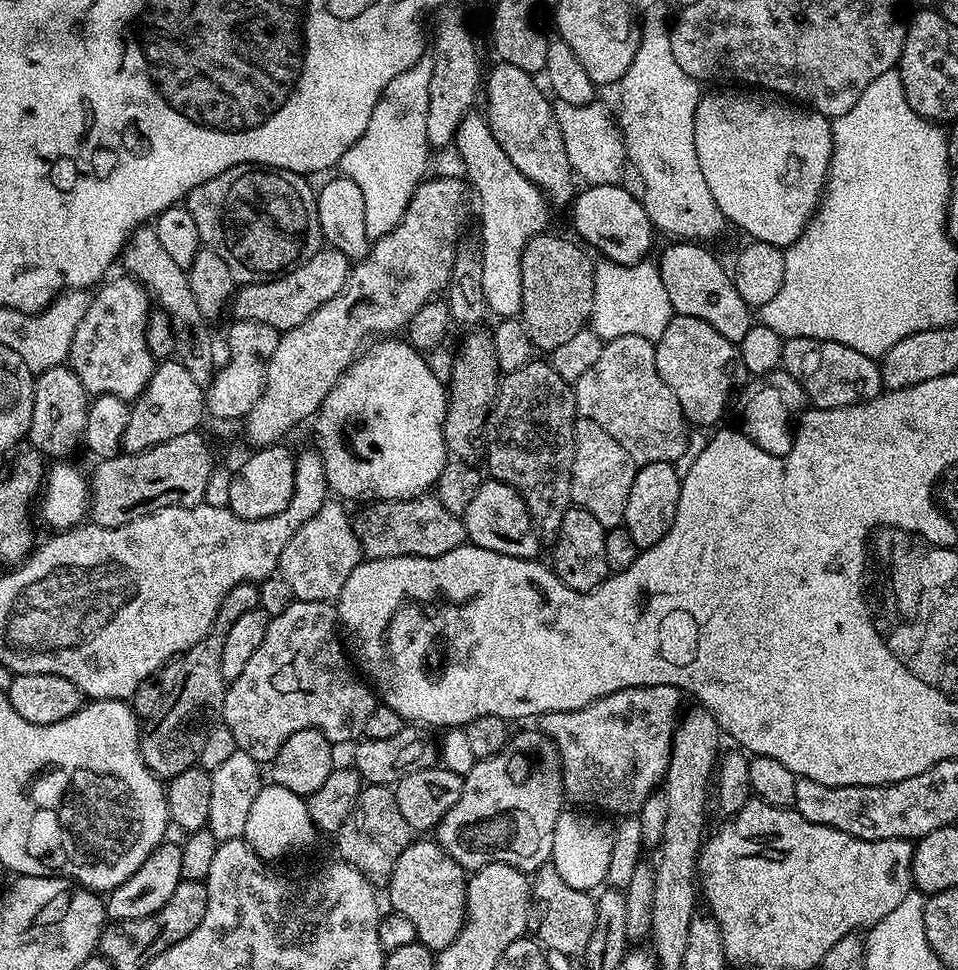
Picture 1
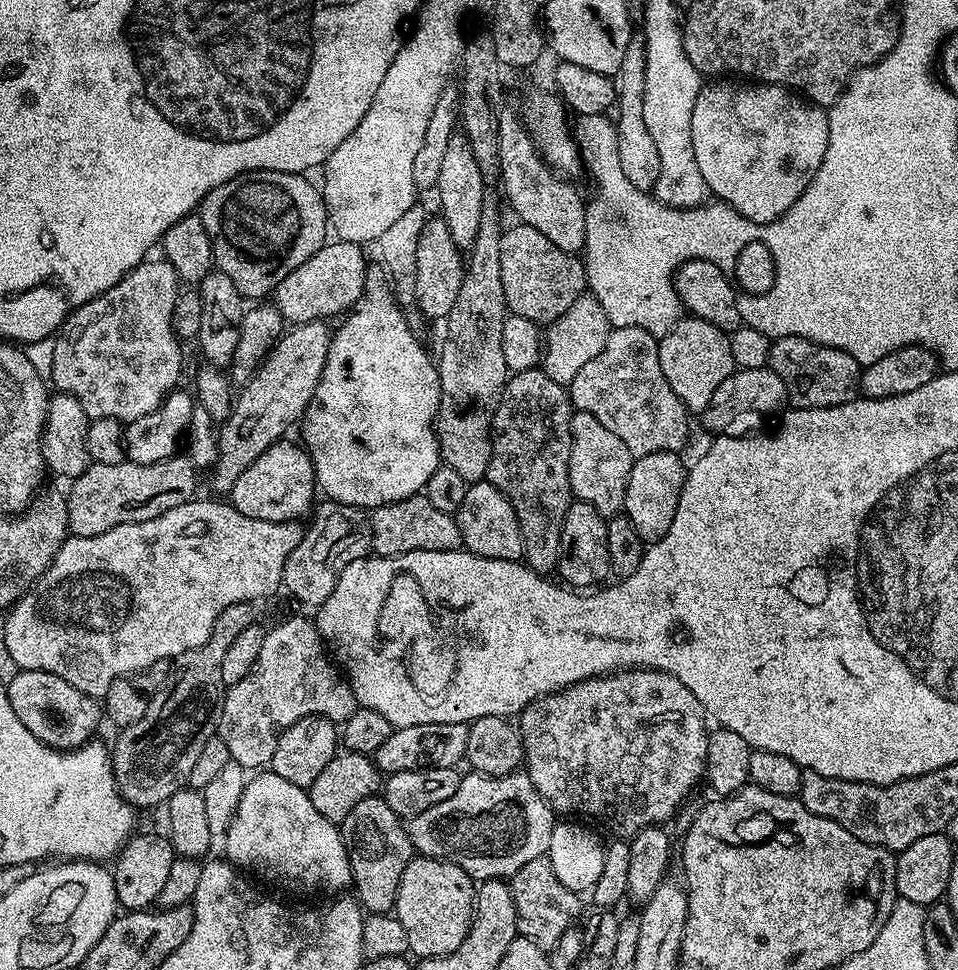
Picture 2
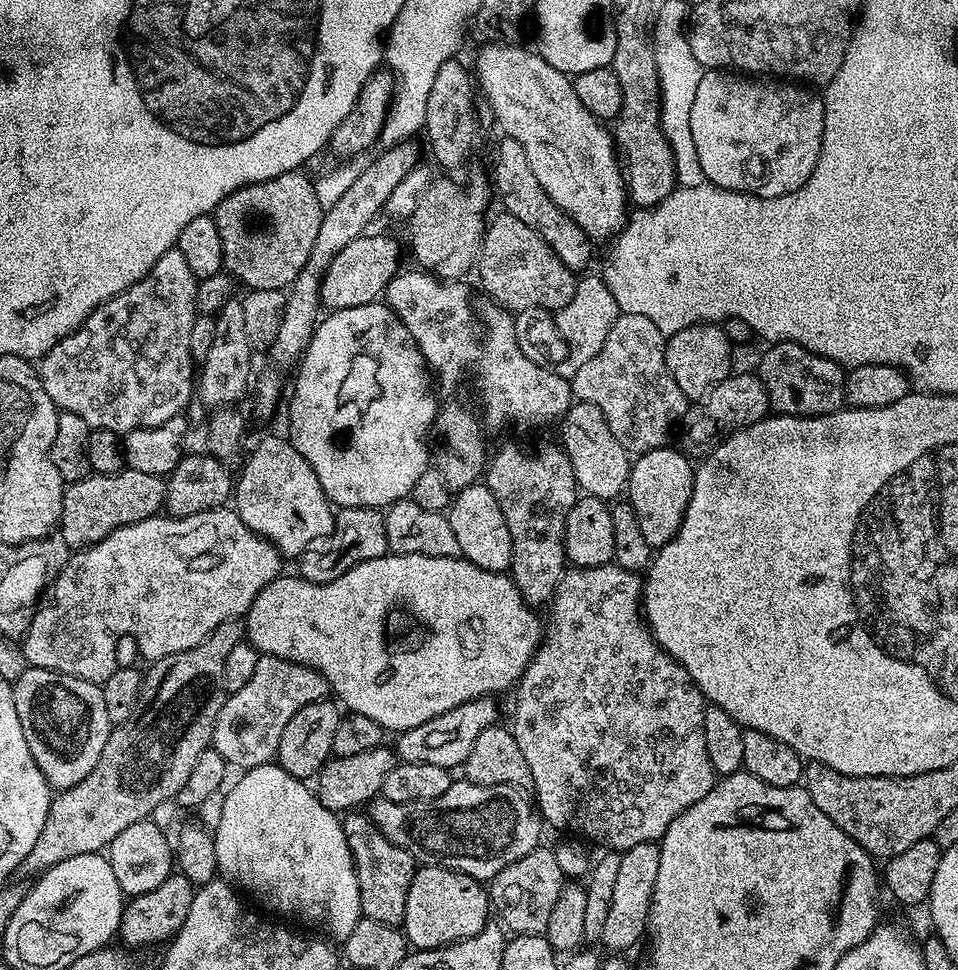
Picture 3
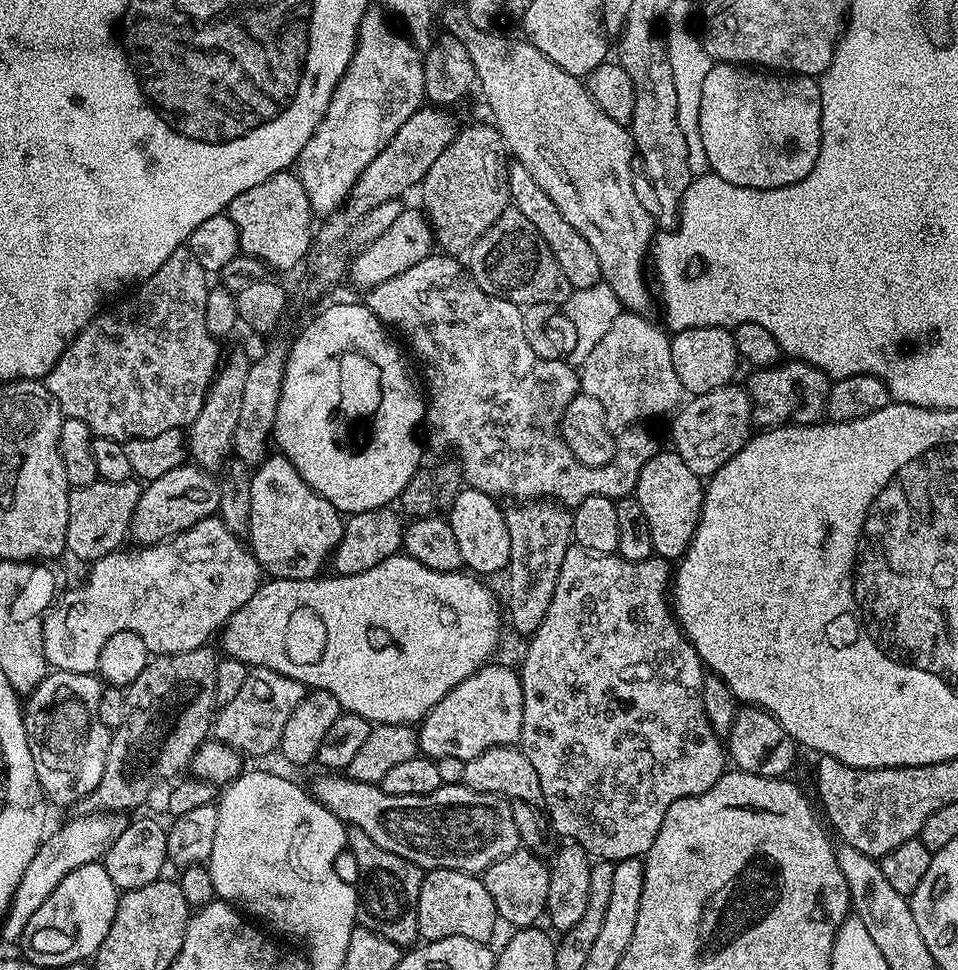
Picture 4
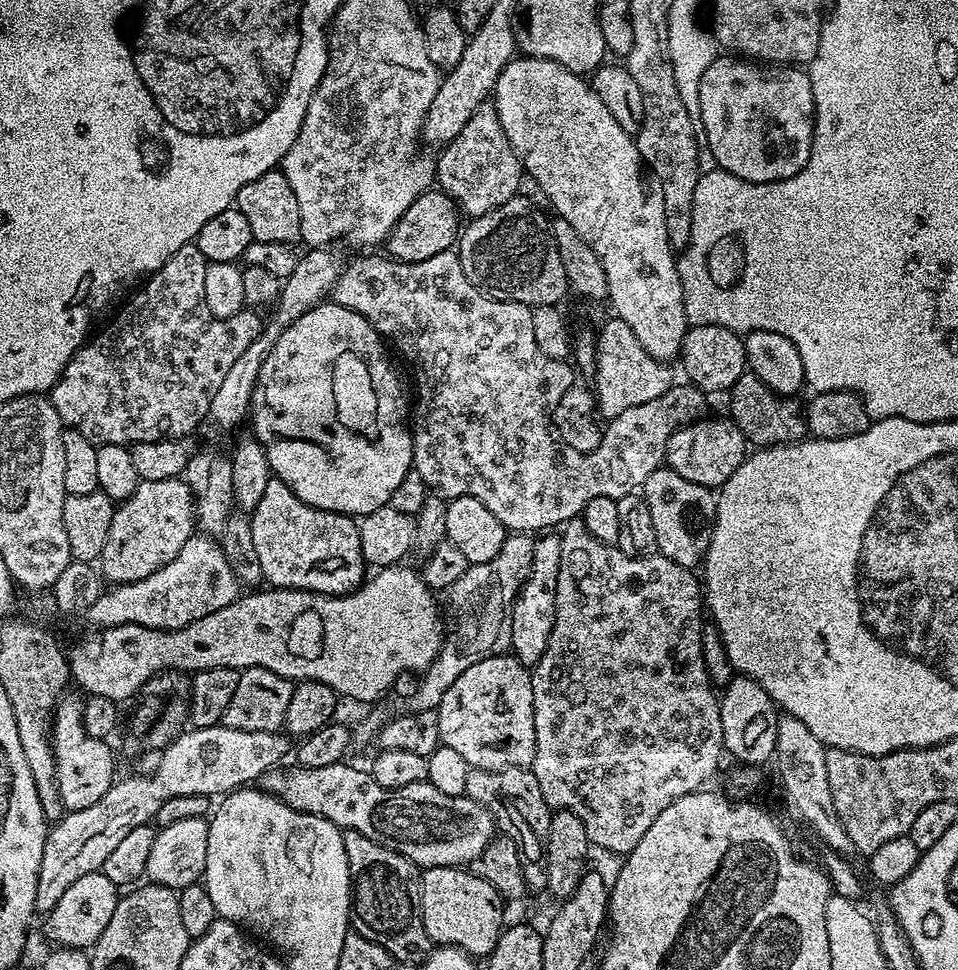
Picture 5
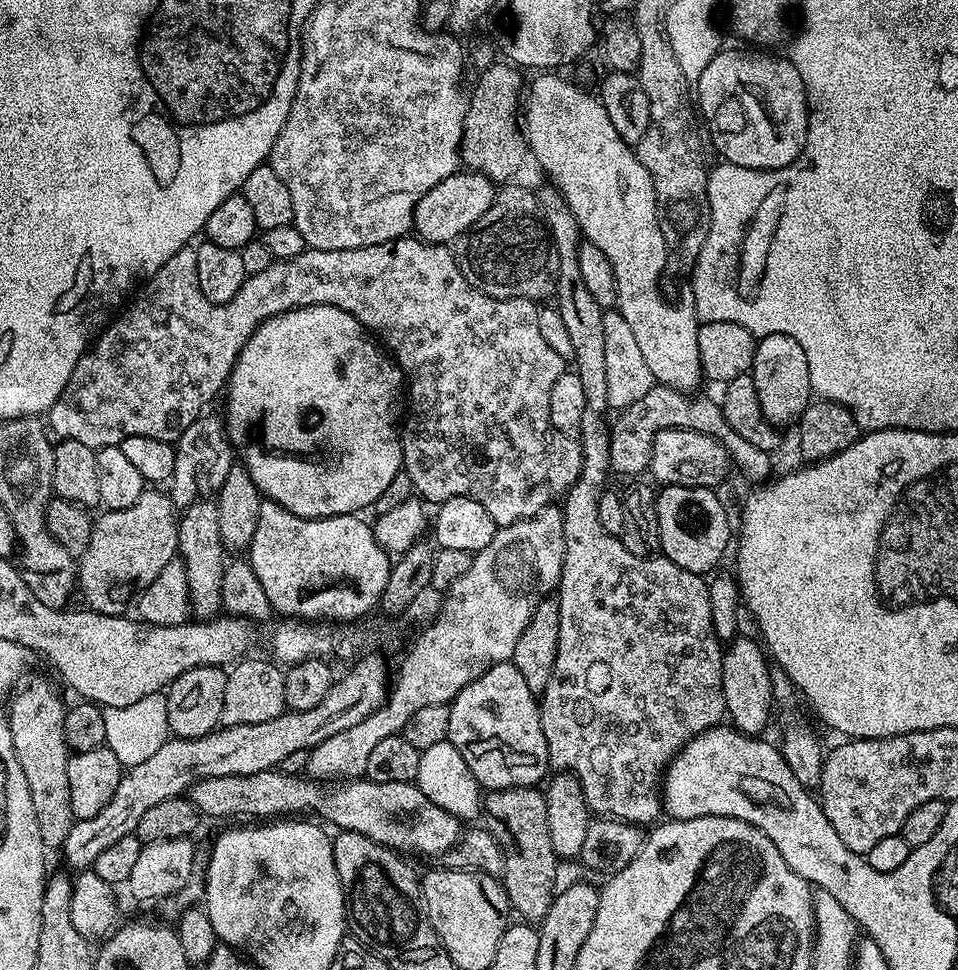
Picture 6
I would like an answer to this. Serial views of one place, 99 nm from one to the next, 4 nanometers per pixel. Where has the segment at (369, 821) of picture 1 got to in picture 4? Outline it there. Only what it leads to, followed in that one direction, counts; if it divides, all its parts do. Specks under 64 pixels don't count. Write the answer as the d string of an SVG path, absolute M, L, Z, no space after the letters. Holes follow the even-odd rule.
M354 827L347 829L347 851L352 851L356 859L356 872L360 875L358 896L362 901L362 911L358 920L361 925L382 938L390 938L400 949L407 949L421 939L418 930L418 894L424 881L424 872L414 862L382 850L378 842L372 841L363 830Z

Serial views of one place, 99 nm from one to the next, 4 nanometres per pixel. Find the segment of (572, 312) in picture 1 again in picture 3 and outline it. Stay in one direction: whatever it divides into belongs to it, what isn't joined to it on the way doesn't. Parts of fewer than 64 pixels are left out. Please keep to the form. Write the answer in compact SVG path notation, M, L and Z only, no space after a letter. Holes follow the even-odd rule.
M507 214L491 217L484 229L478 253L480 284L493 296L499 307L513 314L528 314L531 308L559 310L567 306L574 297L578 281L577 273L562 266L562 258L546 246L546 242L526 222Z

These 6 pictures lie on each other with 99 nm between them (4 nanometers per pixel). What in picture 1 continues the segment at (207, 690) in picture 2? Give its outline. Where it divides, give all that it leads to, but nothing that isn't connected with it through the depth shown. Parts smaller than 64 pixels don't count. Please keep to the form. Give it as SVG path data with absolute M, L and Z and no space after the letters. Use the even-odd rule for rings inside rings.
M256 584L234 586L234 590L222 598L222 606L218 606L218 614L208 633L180 653L171 665L176 677L161 695L160 711L143 725L140 733L140 756L154 775L171 778L199 761L202 742L206 742L206 734L221 719L224 710L226 681L222 678L222 646L226 643L226 633L246 610L261 607L258 589Z

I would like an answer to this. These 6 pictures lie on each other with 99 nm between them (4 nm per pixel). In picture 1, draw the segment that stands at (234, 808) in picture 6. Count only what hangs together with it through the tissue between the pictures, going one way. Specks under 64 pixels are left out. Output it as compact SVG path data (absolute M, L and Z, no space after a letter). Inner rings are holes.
M539 730L520 732L517 736L515 733L509 739L503 752L499 752L497 756L487 756L485 760L475 761L473 768L464 776L462 794L458 798L458 802L454 802L454 806L450 806L450 810L446 810L440 825L434 830L434 839L436 843L442 846L442 850L446 850L446 854L450 854L450 858L454 858L454 862L458 862L466 870L475 870L487 864L509 864L514 866L519 872L535 874L542 865L551 861L552 851L554 850L554 826L558 822L560 813L565 811L565 808L566 797L564 795L564 778L560 774L560 755L552 739Z

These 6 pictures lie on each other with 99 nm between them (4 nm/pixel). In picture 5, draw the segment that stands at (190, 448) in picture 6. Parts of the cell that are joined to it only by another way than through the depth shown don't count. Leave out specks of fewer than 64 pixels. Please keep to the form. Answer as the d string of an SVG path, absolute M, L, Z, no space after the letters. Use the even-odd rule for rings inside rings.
M331 247L314 248L301 255L294 274L290 274L290 278L282 282L280 295L274 305L276 313L270 318L267 317L264 329L258 334L258 338L254 338L254 342L246 346L245 352L234 362L234 366L230 366L226 378L222 378L222 386L218 386L218 394L214 394L214 402L210 402L208 407L207 427L217 428L220 432L228 432L231 428L238 427L243 420L245 423L250 412L252 388L256 385L256 372L264 361L265 354L272 349L274 342L282 334L282 330L298 322L302 314L309 312L315 304L321 303L329 295L332 284L339 276L342 259L340 260L338 253L332 251L336 250Z

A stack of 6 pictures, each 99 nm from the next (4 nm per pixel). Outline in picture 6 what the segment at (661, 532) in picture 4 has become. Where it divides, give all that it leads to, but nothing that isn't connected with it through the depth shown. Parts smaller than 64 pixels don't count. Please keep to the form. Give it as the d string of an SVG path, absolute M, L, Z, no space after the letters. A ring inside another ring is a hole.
M673 484L663 485L656 493L660 552L674 562L674 566L682 566L682 570L690 570L699 576L721 567L720 559L728 543L730 548L734 540L733 521L732 524L728 521L728 512L716 495L711 488Z

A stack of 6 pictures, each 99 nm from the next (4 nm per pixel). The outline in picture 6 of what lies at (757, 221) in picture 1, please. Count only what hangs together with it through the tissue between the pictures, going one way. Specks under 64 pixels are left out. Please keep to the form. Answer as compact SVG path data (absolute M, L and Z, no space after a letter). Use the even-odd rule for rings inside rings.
M732 48L729 52L727 50L717 52L714 59L710 62L710 66L706 66L706 70L702 70L700 77L694 81L694 100L698 105L699 115L706 125L706 132L710 137L711 147L713 144L724 155L721 157L727 163L739 168L753 168L754 170L762 170L763 172L772 172L775 168L790 166L790 162L794 162L798 158L798 154L802 154L802 150L806 146L806 134L808 133L808 95L806 94L806 86L802 82L802 74L798 74L798 70L792 64L791 59L784 57L783 60L780 56L763 56L760 53L763 51L760 50L748 51L752 52L743 52L740 48Z

